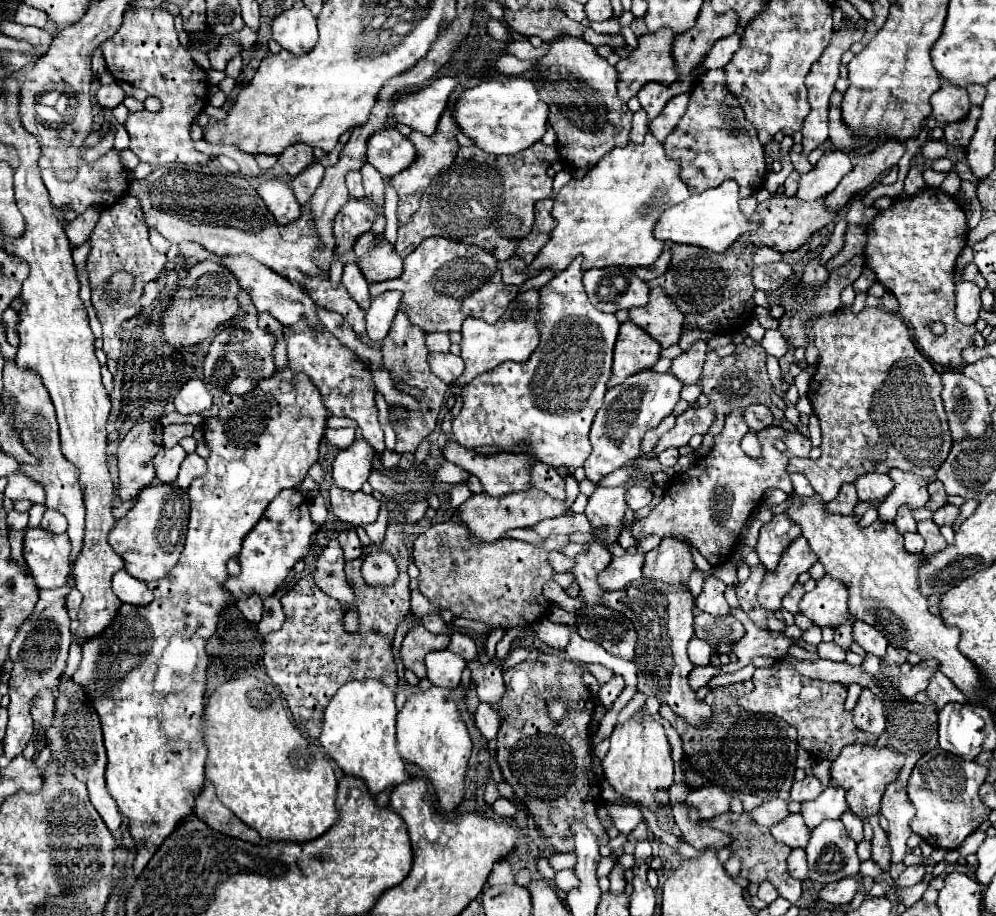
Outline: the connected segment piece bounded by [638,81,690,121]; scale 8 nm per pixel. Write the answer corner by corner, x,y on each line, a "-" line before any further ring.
648,83
638,91
638,101
642,105
642,109
646,111
648,119
656,119
660,115
660,111
664,109
664,105
670,101
670,97
678,95
678,93
686,93
690,91
690,83
672,83
672,85
658,85
658,83

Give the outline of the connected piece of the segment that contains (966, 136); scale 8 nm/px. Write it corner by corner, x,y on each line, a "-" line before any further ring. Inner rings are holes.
972,107
968,113
968,119
960,121
958,125
944,125
944,141
950,147
966,147
970,143
970,137
974,135
976,121
980,117
980,107

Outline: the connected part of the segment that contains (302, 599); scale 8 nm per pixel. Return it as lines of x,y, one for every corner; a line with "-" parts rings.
390,525
382,543
382,549
390,549
390,555
398,559
398,581
386,587
370,587
364,579
362,579
362,559
352,559
346,561
346,577
348,583
356,595
356,609
358,609
358,635
348,635
348,631
344,629
344,605
340,601
334,601
330,597
326,597
314,583
312,575
310,579
298,579
298,583
294,585
292,591
288,591
280,601
286,613
286,621
282,625
280,631
274,631
270,635
264,635
264,669
268,673
268,677
282,689
282,695
292,711
292,717
296,721
296,725
308,733
310,737
318,737
320,735
320,727
322,727
322,717
324,717
324,709
330,701
330,697
334,697
334,693
338,691
338,687
342,687
348,681
354,679
380,679
384,685
388,685
392,691
396,689
398,677
394,671
394,659
392,659
392,641
396,635
396,627
410,615
410,589
408,589
408,573
406,567
410,563
410,551
402,539
402,533
398,529
398,525

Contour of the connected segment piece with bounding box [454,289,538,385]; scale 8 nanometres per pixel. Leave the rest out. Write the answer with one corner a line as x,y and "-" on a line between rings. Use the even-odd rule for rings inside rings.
526,291
520,293
508,307
508,311
504,313
504,317
490,325
482,319
474,319
468,317
462,325
462,341
460,341
460,357
464,361
464,373
458,377
458,381
454,381
454,385
468,385
474,377
492,371
494,367
498,367
504,361
528,361
528,357
534,353
534,349
538,347
538,291

